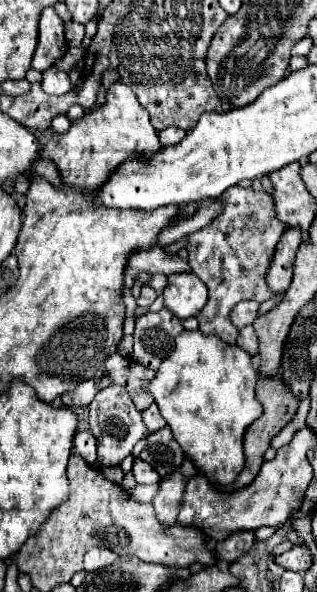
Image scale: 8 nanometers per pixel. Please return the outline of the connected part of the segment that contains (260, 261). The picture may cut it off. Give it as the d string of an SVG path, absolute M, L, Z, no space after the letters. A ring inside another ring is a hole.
M232 186L222 194L222 200L226 202L224 212L206 228L194 232L188 236L188 262L192 266L192 272L208 286L210 298L208 304L204 306L204 310L196 316L200 322L200 332L208 334L208 336L218 336L222 338L226 344L236 344L239 330L230 321L230 312L232 308L240 302L240 300L252 300L256 298L256 302L264 302L268 298L272 298L274 294L268 290L266 284L266 270L268 270L268 262L272 258L272 250L278 242L278 236L282 236L284 232L284 224L276 218L274 212L274 202L272 196L266 194L264 190L254 190L254 188L242 188L242 186Z

